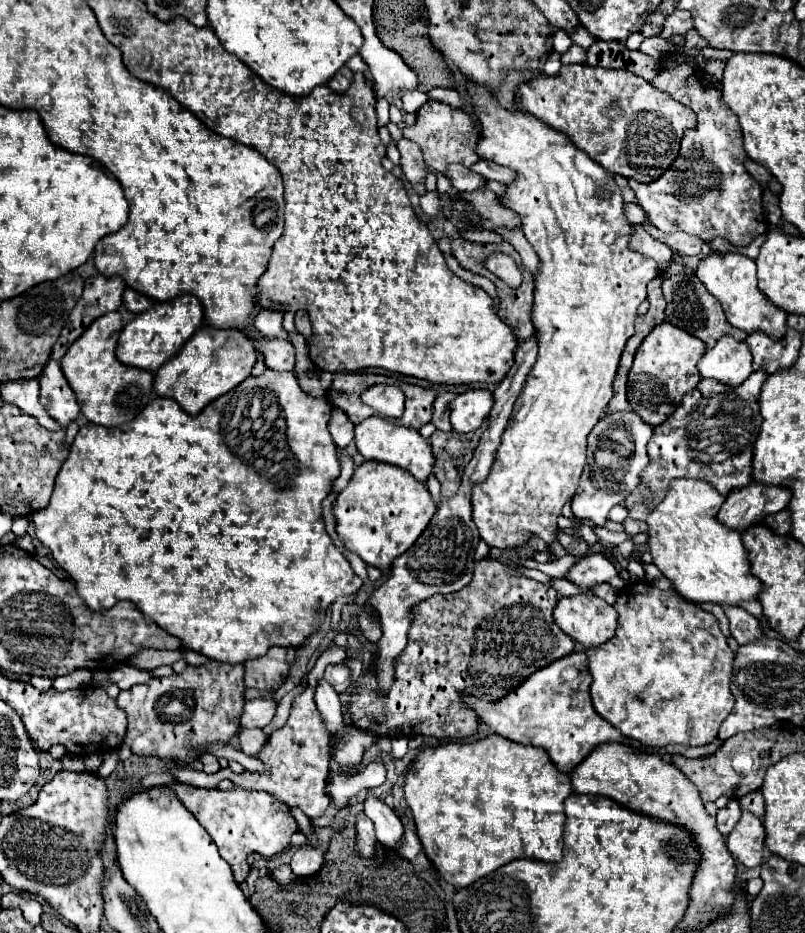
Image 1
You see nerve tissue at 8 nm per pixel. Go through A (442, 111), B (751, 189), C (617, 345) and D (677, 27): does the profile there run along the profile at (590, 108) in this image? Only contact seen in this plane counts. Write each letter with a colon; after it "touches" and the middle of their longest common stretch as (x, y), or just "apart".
A: apart
B: touches (681, 138)
C: touches (567, 137)
D: apart

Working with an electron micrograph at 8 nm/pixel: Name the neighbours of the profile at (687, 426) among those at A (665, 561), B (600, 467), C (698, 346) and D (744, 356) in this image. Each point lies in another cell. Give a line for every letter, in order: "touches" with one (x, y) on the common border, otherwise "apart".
A: touches (687, 477)
B: touches (645, 466)
C: touches (679, 404)
D: touches (725, 383)

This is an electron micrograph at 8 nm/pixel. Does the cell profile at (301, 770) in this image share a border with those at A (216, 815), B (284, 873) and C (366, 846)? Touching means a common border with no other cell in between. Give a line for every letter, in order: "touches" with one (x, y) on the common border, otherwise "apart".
A: touches (265, 791)
B: apart
C: apart

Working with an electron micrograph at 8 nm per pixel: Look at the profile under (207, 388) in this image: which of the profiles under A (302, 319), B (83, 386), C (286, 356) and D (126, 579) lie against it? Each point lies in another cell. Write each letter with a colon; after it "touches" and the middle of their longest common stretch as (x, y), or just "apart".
A: apart
B: touches (153, 384)
C: touches (255, 346)
D: touches (206, 405)

